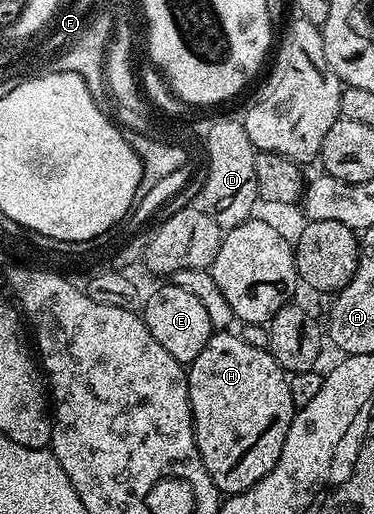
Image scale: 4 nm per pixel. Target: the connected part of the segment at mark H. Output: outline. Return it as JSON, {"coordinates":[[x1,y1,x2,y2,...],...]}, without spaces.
{"coordinates":[[235,331,212,332,201,355,189,363,187,390,197,451,220,494,243,493,281,459,285,435,297,412,288,374,270,351,252,347]]}

